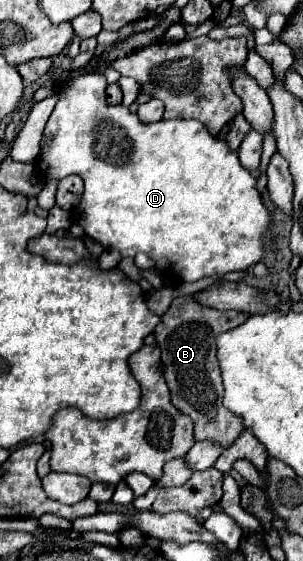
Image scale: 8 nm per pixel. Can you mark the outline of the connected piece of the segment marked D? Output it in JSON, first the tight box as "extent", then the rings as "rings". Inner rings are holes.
{"extent":[37,72,271,282],"rings":[[[101,72],[83,74],[83,76],[77,76],[73,80],[73,86],[67,88],[59,96],[55,110],[53,110],[53,114],[51,114],[47,126],[45,126],[45,136],[43,136],[43,142],[41,142],[43,152],[39,154],[39,160],[37,160],[37,170],[41,170],[41,176],[47,178],[47,180],[49,178],[61,180],[69,174],[77,174],[77,176],[83,178],[85,190],[83,190],[81,202],[79,202],[79,220],[77,222],[83,226],[85,234],[91,236],[93,240],[97,240],[105,248],[109,248],[109,246],[117,248],[123,256],[135,256],[137,252],[145,252],[157,262],[157,268],[163,274],[171,272],[171,274],[179,276],[183,282],[195,282],[195,280],[201,280],[205,276],[217,276],[217,274],[227,274],[227,272],[235,272],[235,270],[247,270],[249,266],[257,264],[263,258],[265,236],[271,232],[269,212],[261,202],[261,194],[255,190],[257,178],[241,166],[237,154],[227,148],[227,142],[211,136],[207,132],[207,128],[197,120],[159,120],[159,122],[143,124],[135,112],[129,112],[129,108],[109,106],[107,96],[105,96],[105,88],[107,88],[107,80]]]}

